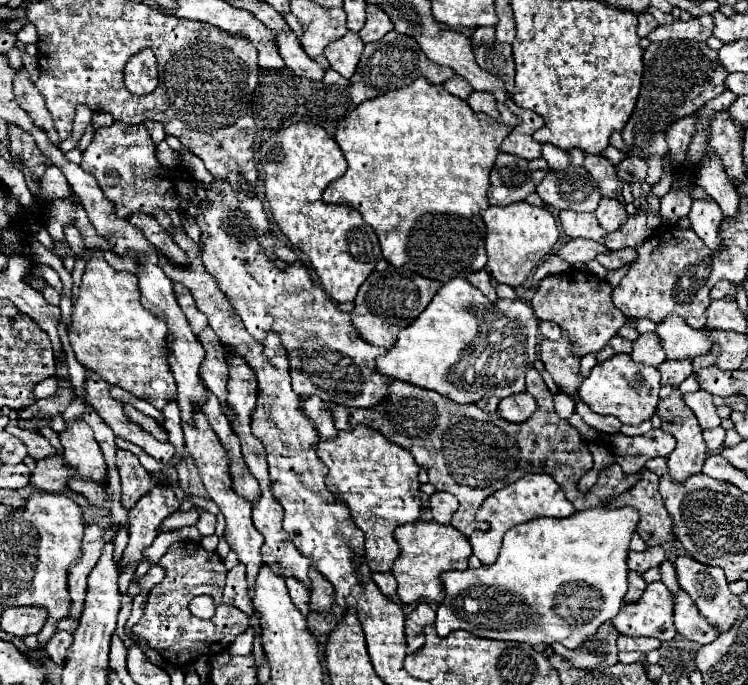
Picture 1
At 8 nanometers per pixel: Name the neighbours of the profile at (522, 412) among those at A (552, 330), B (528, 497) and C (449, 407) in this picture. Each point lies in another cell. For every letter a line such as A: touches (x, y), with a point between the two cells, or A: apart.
A: apart
B: apart
C: touches (526, 419)

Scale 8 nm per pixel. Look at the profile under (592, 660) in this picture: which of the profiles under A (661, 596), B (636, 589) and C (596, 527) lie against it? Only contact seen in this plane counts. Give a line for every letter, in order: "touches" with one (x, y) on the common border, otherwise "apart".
A: touches (615, 627)
B: apart
C: touches (594, 633)

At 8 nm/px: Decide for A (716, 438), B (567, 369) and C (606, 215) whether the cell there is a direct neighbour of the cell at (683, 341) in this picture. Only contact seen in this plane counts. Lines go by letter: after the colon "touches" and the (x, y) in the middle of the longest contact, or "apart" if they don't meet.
A: apart
B: apart
C: apart

